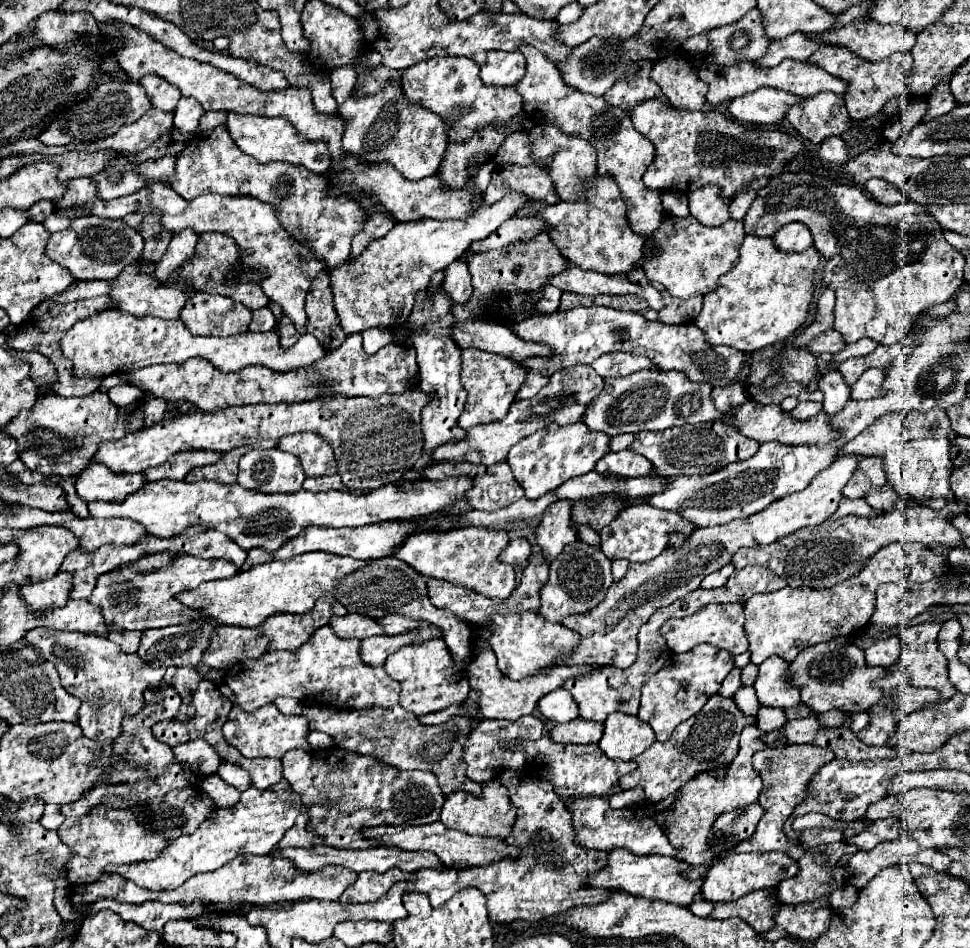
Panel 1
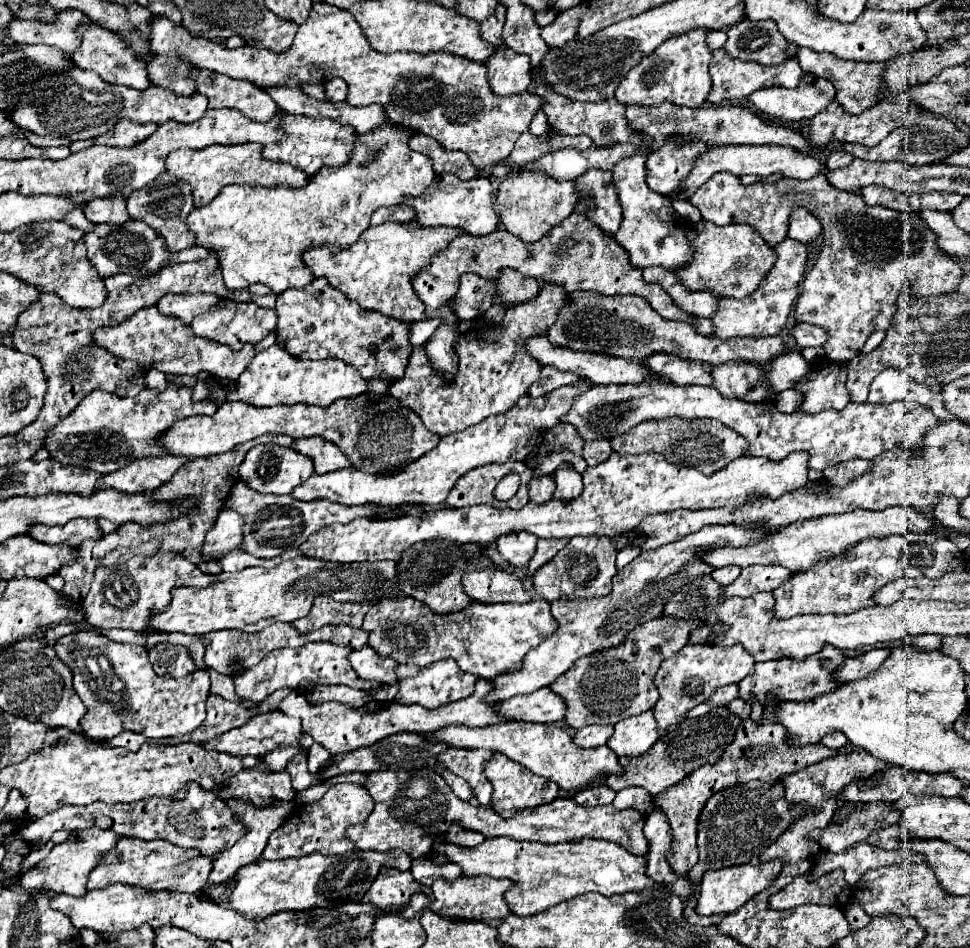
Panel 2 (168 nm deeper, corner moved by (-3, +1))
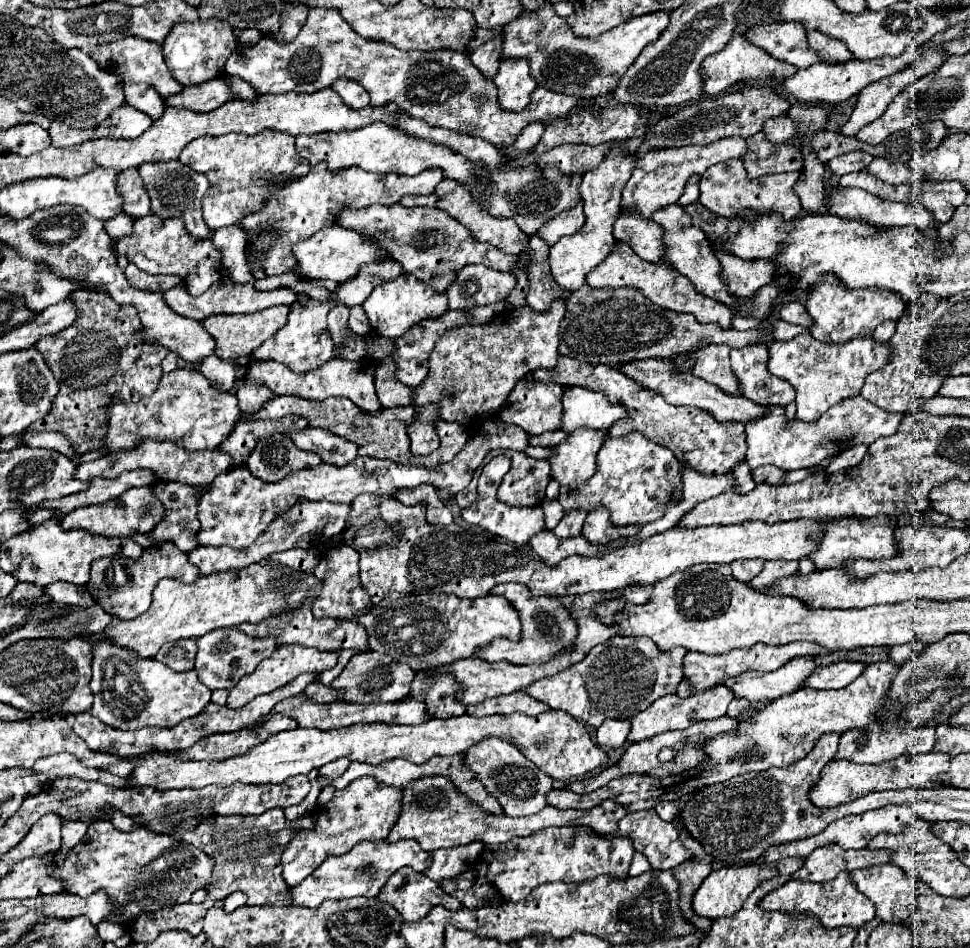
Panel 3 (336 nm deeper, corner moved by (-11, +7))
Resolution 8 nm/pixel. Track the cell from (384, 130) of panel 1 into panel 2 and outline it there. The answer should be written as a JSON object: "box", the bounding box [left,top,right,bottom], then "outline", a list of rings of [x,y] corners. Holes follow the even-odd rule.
{"box":[187,126,435,294],"outline":[[[403,126],[383,128],[383,132],[371,132],[371,136],[359,134],[355,142],[355,152],[343,168],[325,166],[317,174],[313,174],[303,188],[291,188],[291,186],[265,188],[259,184],[225,186],[209,206],[195,208],[187,218],[187,224],[191,232],[195,232],[199,246],[205,246],[221,254],[219,264],[227,288],[237,290],[257,282],[269,286],[275,294],[287,288],[305,288],[313,282],[311,270],[303,268],[301,262],[301,256],[307,248],[313,246],[341,248],[353,244],[367,230],[371,216],[377,208],[401,204],[409,196],[421,196],[425,188],[433,182],[435,172],[431,168],[429,156],[411,152],[403,136],[407,136],[407,128]]]}

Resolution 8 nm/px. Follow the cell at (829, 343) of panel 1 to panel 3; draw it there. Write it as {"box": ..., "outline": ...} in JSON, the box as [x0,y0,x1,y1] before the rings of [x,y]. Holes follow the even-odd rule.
{"box":[781,302,811,328],"outline":[[[789,302],[787,306],[781,308],[781,318],[789,324],[797,324],[803,328],[811,328],[811,318],[805,310],[805,306],[801,306],[799,302]]]}

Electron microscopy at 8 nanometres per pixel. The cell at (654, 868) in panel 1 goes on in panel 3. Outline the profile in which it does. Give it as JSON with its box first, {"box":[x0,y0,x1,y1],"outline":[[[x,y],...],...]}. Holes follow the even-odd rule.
{"box":[487,828,635,902],"outline":[[[547,828],[529,838],[513,838],[507,844],[493,846],[491,862],[487,864],[487,882],[495,884],[501,896],[509,902],[521,902],[539,884],[567,882],[581,884],[591,882],[597,876],[629,878],[629,864],[635,854],[629,838],[607,838],[595,830],[583,828]]]}

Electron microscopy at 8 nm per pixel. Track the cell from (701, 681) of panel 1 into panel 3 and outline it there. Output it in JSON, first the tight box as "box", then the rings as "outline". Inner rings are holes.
{"box":[683,642,825,692],"outline":[[[791,642],[785,646],[763,646],[763,644],[755,644],[751,648],[735,648],[727,654],[701,654],[701,652],[687,652],[683,658],[683,676],[687,678],[687,682],[691,682],[691,692],[703,692],[707,688],[713,688],[717,684],[723,684],[727,678],[735,678],[743,672],[771,672],[777,670],[779,666],[783,666],[785,662],[789,662],[795,656],[819,656],[825,654],[825,650],[817,644],[811,642]]]}

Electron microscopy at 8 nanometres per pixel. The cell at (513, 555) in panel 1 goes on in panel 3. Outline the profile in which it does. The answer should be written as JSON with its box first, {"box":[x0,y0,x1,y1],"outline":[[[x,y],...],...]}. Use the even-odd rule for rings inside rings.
{"box":[463,456,545,546],"outline":[[[495,456],[495,458],[491,458],[491,460],[485,464],[485,468],[483,468],[483,472],[481,472],[481,476],[479,476],[477,502],[471,504],[471,506],[467,506],[467,508],[463,510],[463,518],[465,518],[469,524],[477,524],[477,526],[485,528],[485,530],[491,532],[491,534],[501,536],[501,538],[513,542],[515,546],[527,546],[529,540],[531,540],[535,534],[539,534],[539,532],[545,530],[545,526],[543,526],[543,510],[541,510],[539,506],[525,506],[525,508],[507,506],[507,504],[503,504],[503,502],[499,502],[499,500],[495,498],[495,490],[497,490],[497,486],[501,484],[501,478],[503,478],[505,472],[509,470],[509,466],[511,466],[511,462],[509,462],[505,456]]]}

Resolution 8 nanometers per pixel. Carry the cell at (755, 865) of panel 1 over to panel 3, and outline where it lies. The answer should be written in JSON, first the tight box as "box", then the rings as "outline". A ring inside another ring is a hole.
{"box":[693,864,777,918],"outline":[[[743,864],[743,866],[725,866],[719,870],[713,870],[705,882],[701,884],[701,888],[697,890],[697,894],[693,896],[693,910],[699,916],[707,916],[707,918],[721,918],[721,916],[733,916],[737,910],[743,908],[743,902],[747,900],[747,896],[763,882],[763,880],[771,880],[777,876],[777,870],[767,868],[767,866],[757,866],[757,864]]]}

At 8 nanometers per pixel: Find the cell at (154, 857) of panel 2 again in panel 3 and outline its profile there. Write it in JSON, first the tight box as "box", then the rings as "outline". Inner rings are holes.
{"box":[53,820,215,922],"outline":[[[97,820],[89,824],[85,838],[73,848],[69,860],[65,860],[53,876],[63,880],[63,888],[71,894],[89,896],[101,888],[123,904],[123,914],[111,914],[111,922],[119,918],[131,918],[141,912],[157,912],[169,906],[189,902],[191,894],[207,884],[211,878],[215,860],[203,854],[195,846],[175,842],[167,848],[165,834],[151,834],[147,828],[137,828],[135,832],[119,832],[109,820]]]}

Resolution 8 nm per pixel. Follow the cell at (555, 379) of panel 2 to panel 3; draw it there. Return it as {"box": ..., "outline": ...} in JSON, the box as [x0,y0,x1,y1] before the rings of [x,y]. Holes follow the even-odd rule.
{"box":[531,356,747,476],"outline":[[[559,356],[557,366],[553,370],[535,370],[531,372],[531,376],[535,378],[535,382],[557,382],[561,386],[585,386],[589,390],[605,392],[611,402],[623,404],[627,408],[627,418],[611,426],[609,430],[611,438],[619,438],[629,432],[641,432],[649,440],[667,446],[679,462],[691,466],[693,470],[705,476],[725,474],[745,458],[747,442],[745,442],[745,426],[741,422],[717,422],[707,410],[671,406],[663,400],[659,392],[639,386],[635,380],[631,380],[619,370],[613,370],[611,366],[591,366],[575,358]]]}

